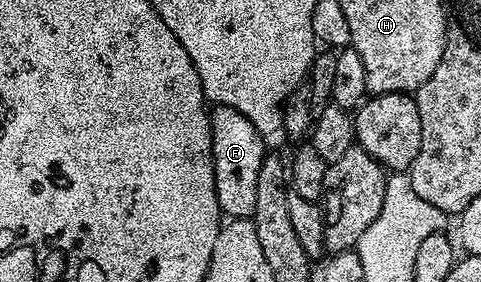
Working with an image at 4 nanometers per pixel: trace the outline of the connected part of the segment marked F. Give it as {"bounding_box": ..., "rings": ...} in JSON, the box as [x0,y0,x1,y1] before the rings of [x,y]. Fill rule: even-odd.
{"bounding_box":[210,108,265,219],"rings":[[[210,108],[211,116],[211,160],[215,170],[215,188],[219,210],[231,219],[251,219],[257,205],[257,176],[261,174],[261,161],[265,154],[264,136],[237,109]]]}

